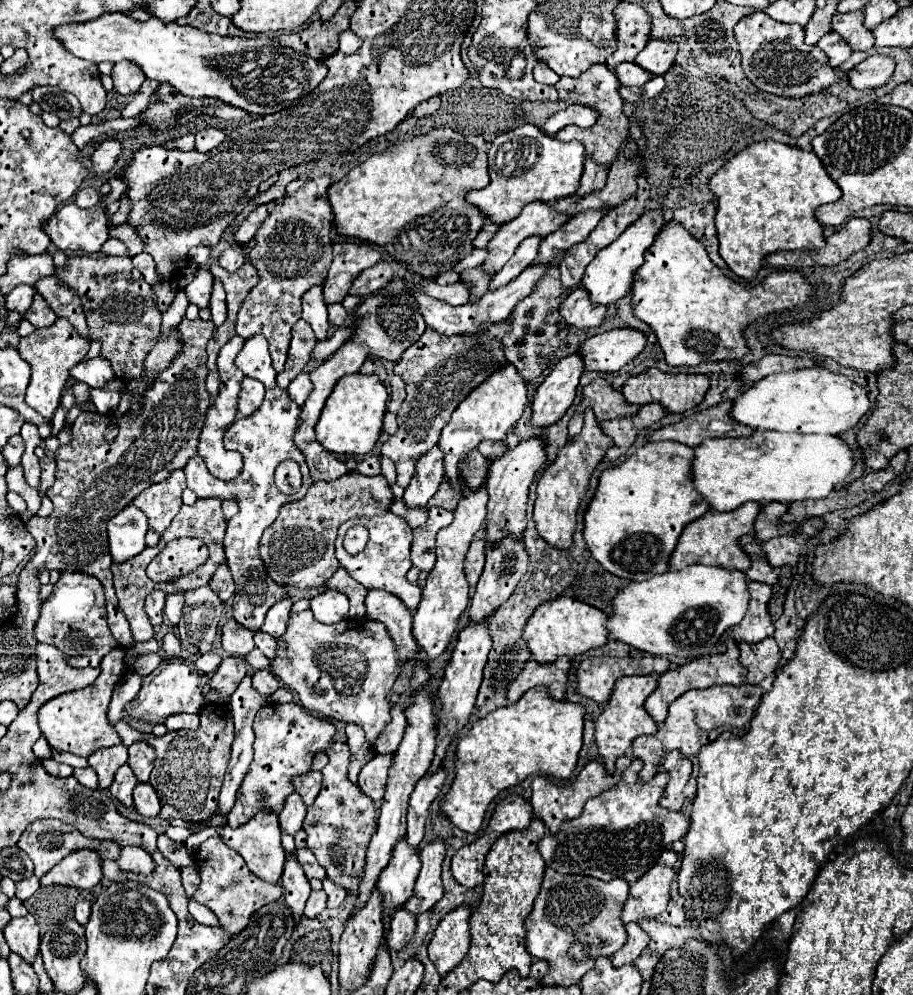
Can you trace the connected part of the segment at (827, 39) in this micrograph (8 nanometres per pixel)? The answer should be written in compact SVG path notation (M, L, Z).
M836 32L826 34L820 42L818 48L822 48L826 52L826 56L830 58L830 66L836 68L842 62L846 62L846 58L850 58L850 52L854 52L850 48L850 44L846 44L846 40L842 40L842 36L838 36Z

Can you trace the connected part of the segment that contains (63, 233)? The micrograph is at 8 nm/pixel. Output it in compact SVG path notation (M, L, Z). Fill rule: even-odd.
M70 204L54 212L42 228L58 250L94 254L108 240L108 218L104 208L82 210Z

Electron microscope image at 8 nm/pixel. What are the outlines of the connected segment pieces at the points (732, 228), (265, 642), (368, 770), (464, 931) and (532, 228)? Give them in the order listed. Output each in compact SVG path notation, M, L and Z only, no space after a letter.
M774 140L750 144L730 158L710 178L710 190L718 198L720 256L736 276L748 282L756 278L762 260L772 252L822 248L826 244L824 228L814 212L818 206L836 202L842 196L814 152Z
M254 632L254 644L256 644L256 648L260 648L270 660L274 658L274 652L276 652L276 642L274 642L274 638L270 638L270 636L266 636L266 632Z
M374 756L362 768L362 772L358 776L358 786L372 800L380 800L382 798L382 792L386 788L386 776L388 776L390 764L392 764L392 756Z
M460 906L454 912L446 914L440 920L428 944L428 956L438 968L440 976L446 976L448 972L452 972L468 952L468 944L470 944L468 918L470 918L468 906Z
M542 200L528 204L514 220L506 222L490 240L488 244L490 256L484 260L484 268L488 272L498 272L512 258L512 254L516 252L524 238L532 234L548 236L568 220L570 218L566 214L554 212L552 204L542 204Z

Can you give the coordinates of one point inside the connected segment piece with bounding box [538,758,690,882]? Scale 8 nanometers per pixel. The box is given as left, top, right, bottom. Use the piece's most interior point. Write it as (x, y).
(621, 833)

